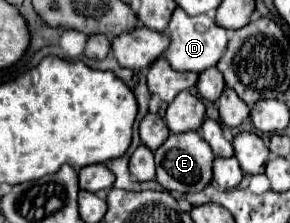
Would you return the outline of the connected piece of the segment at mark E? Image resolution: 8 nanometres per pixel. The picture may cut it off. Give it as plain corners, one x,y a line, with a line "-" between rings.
187,131
179,135
169,135
169,139
155,151
155,165
157,165
157,183
167,191
177,193
199,193
203,191
211,179
211,163
215,161
215,155
207,141
201,139
197,131

